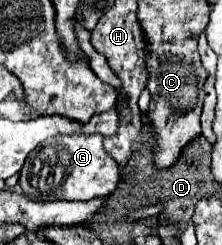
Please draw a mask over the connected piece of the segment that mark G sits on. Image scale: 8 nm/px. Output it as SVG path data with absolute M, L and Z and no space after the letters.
M57 136L31 150L21 168L19 186L31 200L91 200L109 196L119 180L121 170L103 148L103 136Z

